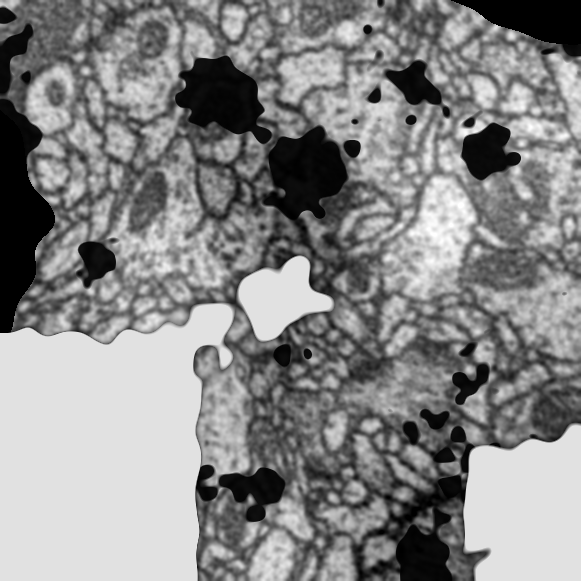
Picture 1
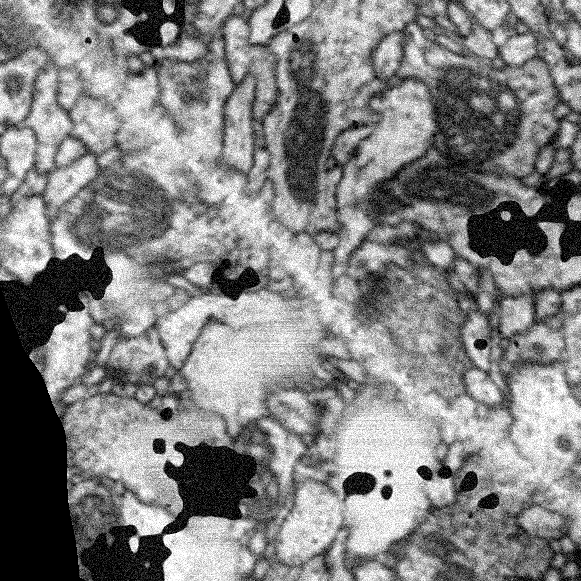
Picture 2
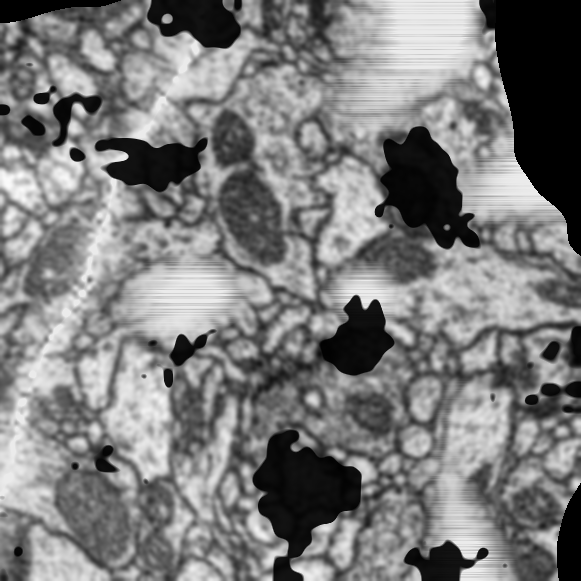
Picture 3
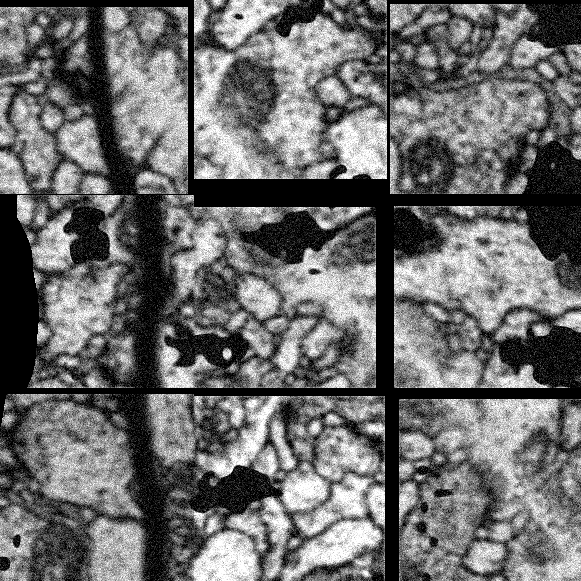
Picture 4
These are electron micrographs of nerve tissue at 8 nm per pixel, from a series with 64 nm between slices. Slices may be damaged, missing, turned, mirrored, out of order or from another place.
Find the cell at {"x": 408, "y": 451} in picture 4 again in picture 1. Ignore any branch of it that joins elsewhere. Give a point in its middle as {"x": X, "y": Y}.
{"x": 415, "y": 456}

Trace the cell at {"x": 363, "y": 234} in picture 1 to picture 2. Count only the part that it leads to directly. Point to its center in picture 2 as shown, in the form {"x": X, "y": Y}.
{"x": 347, "y": 143}

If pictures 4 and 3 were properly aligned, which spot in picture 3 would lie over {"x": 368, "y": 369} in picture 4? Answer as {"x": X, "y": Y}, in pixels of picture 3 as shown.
{"x": 341, "y": 384}

